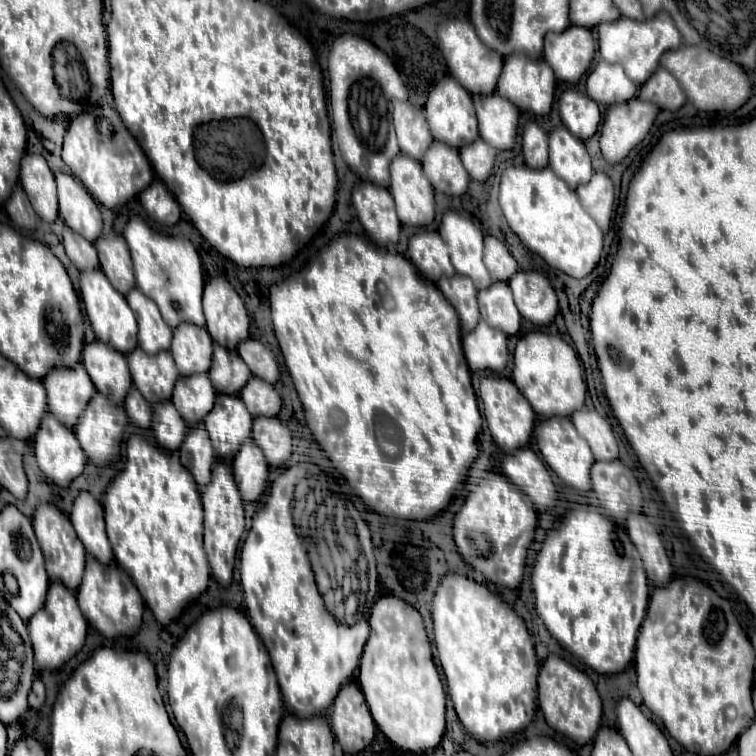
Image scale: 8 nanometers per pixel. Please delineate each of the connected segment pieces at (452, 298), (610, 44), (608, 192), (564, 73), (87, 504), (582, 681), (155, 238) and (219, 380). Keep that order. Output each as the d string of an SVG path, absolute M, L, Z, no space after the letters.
M456 274L452 278L440 278L438 288L448 298L448 302L454 306L454 310L458 312L462 332L466 334L466 332L474 330L474 326L480 320L480 310L478 310L478 302L476 302L478 290L472 284L472 280Z
M662 10L654 18L648 18L642 22L624 18L624 16L620 16L614 22L602 22L598 26L598 46L600 46L600 56L606 62L622 64L628 78L640 86L658 68L660 56L666 50L674 50L674 48L682 46L682 34L678 34L678 28L674 26L674 20L670 18L670 14L666 14Z
M594 172L590 182L586 182L586 186L578 186L576 192L584 208L590 212L590 216L606 232L614 208L614 184L610 176L604 172Z
M568 26L562 34L546 34L544 58L558 80L576 84L590 68L594 56L594 32L584 26Z
M80 492L70 510L70 520L86 552L98 558L102 564L108 564L114 556L112 556L112 546L104 528L102 504L92 494Z
M552 654L544 660L540 674L538 674L538 704L544 712L546 722L560 734L568 736L576 744L586 744L594 738L600 718L602 718L602 700L594 682L588 678L586 672L578 670L564 658Z
M138 214L126 222L124 240L128 242L132 254L136 286L158 304L162 316L166 318L166 324L170 328L178 326L180 322L206 326L206 318L202 314L204 272L194 244L184 236L168 236L160 230L154 230Z
M214 344L212 354L212 366L208 370L210 380L218 392L226 394L238 394L242 386L250 380L250 368L242 358L238 358L236 350L226 350L224 346Z

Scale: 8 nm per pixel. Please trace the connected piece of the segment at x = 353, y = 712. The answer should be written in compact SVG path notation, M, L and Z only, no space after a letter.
M354 680L342 686L334 706L330 706L330 724L344 752L360 752L374 740L376 724L362 690Z

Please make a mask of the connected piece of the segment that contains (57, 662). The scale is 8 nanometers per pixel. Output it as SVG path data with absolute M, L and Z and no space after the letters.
M52 582L42 610L38 610L28 620L28 630L34 646L36 666L42 670L58 670L68 662L70 656L74 656L84 646L88 622L86 618L82 618L82 612L78 610L76 594L70 594L66 586L58 586L58 582Z

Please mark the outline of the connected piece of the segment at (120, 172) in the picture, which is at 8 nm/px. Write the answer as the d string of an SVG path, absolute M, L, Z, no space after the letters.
M110 102L94 106L92 110L78 114L78 118L70 118L64 134L62 160L72 174L82 180L88 192L106 208L126 204L154 178L154 170L142 146L138 146L138 140L126 130L122 118L118 118L118 112Z

